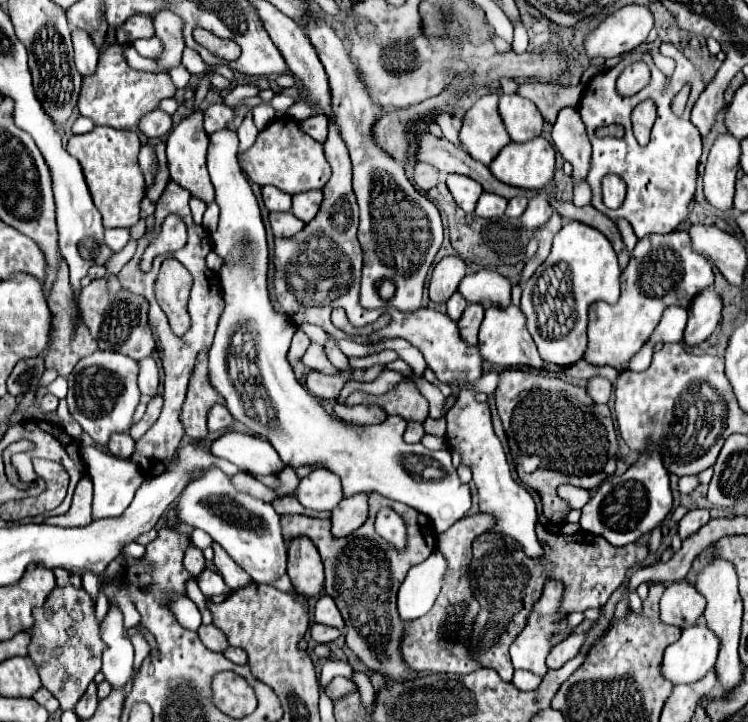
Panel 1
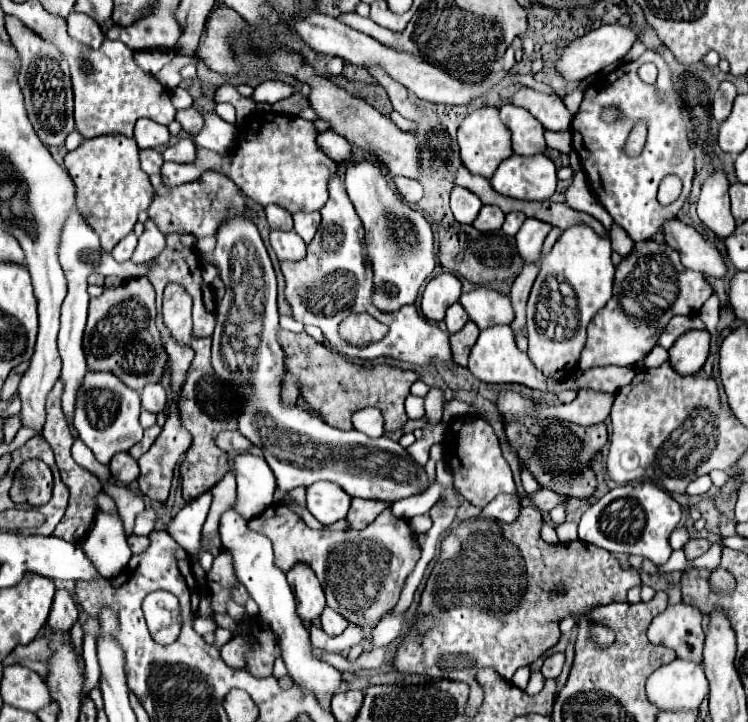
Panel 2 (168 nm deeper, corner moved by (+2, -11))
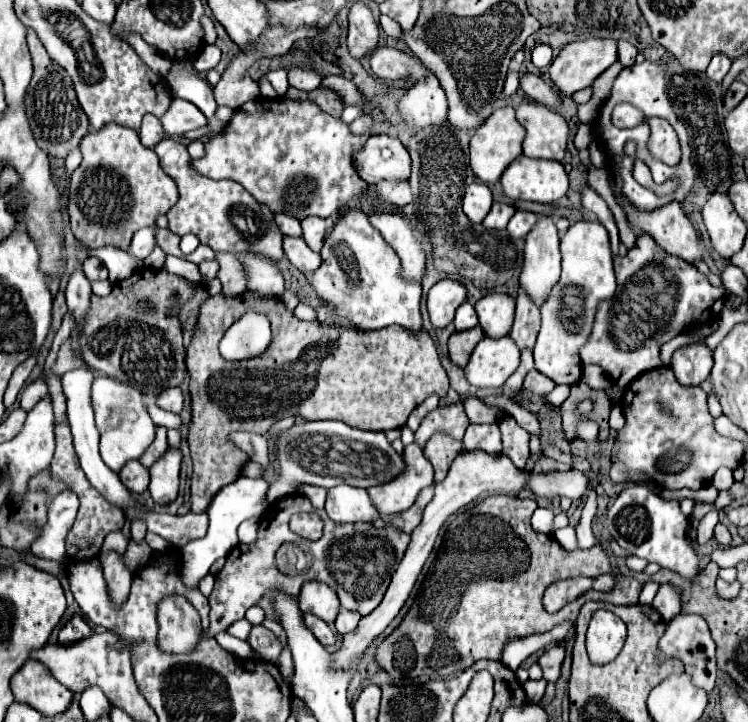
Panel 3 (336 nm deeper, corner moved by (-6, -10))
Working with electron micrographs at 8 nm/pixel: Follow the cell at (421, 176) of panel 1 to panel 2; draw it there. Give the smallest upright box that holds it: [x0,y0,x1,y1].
[392,176,424,205]

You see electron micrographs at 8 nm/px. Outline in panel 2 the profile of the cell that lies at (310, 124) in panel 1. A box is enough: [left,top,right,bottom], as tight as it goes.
[318,131,352,163]

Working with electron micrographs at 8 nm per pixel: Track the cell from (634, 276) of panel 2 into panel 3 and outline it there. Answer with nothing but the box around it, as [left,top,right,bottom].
[580,234,726,388]

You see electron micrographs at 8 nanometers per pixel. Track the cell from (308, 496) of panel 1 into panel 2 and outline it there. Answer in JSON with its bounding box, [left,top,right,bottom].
[308,481,352,525]

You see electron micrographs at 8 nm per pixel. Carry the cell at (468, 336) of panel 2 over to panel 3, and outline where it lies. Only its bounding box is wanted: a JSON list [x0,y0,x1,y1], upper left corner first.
[448,326,484,366]

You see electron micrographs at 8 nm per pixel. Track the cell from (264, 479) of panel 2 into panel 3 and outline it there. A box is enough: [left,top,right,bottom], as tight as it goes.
[180,476,268,586]

